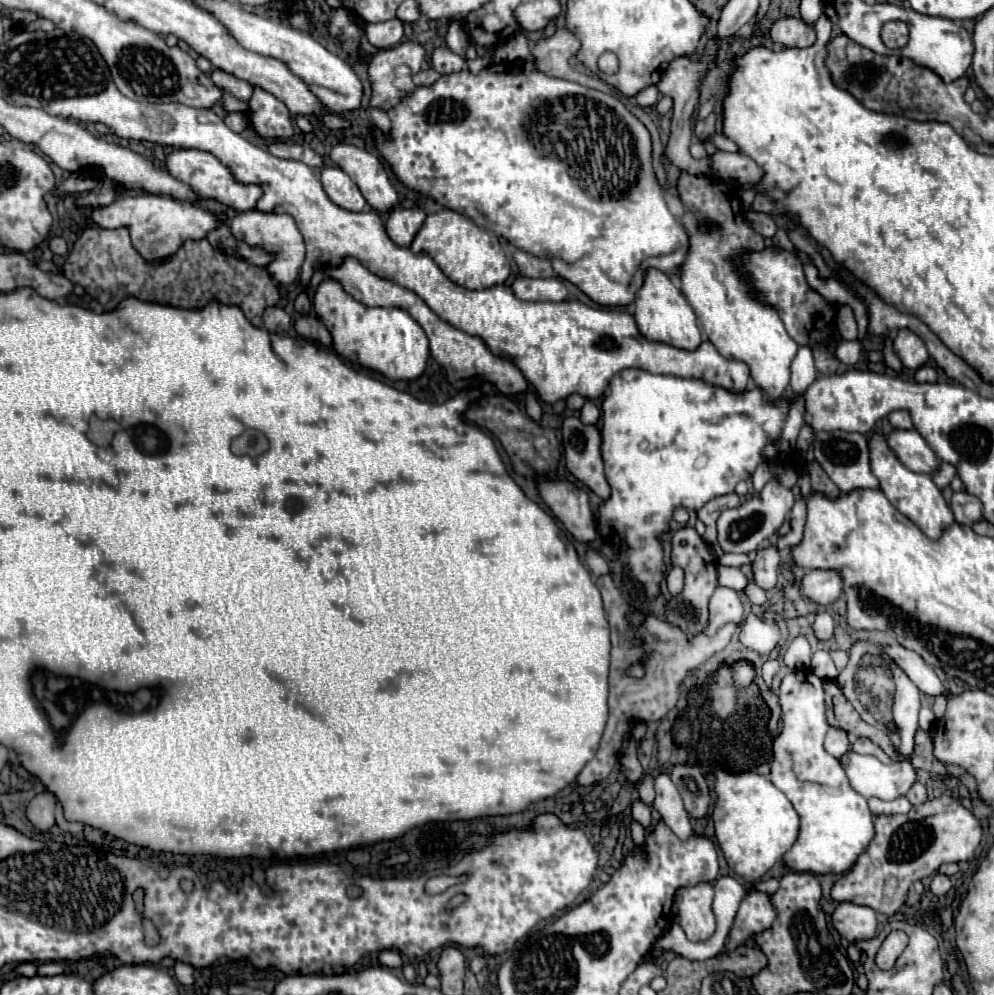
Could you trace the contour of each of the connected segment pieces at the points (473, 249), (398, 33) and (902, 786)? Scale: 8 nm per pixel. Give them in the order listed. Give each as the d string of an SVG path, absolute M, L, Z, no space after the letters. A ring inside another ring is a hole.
M451 209L427 215L411 243L411 249L415 253L427 253L449 279L467 289L487 289L505 283L509 277L509 261L499 239L483 227L477 227L469 217Z
M359 19L359 23L367 33L367 41L377 49L393 47L403 37L403 23L399 19L389 19L383 23L369 23L369 25L363 19Z
M847 751L839 761L851 787L867 799L895 799L907 795L917 779L915 767L909 761L893 761L885 765L877 757L859 755L855 751Z

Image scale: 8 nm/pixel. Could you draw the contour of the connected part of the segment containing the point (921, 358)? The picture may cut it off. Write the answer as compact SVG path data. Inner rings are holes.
M901 329L893 341L893 349L897 357L901 359L903 367L907 369L919 369L927 363L927 347L925 343L911 331L911 329Z

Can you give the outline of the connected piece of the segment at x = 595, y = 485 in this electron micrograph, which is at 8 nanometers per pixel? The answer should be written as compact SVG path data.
M567 417L561 427L565 461L573 477L585 483L601 499L609 497L609 483L605 479L601 459L601 433L595 425L585 425L577 417Z

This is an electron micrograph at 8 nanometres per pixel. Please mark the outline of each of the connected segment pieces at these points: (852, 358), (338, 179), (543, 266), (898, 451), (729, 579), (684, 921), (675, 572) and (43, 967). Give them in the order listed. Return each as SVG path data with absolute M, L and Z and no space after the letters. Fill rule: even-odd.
M841 340L841 342L836 347L835 355L841 363L846 365L854 365L862 357L861 344L858 340Z
M323 167L321 183L329 199L347 211L363 211L367 205L359 187L339 167Z
M521 249L515 253L513 259L519 265L523 277L555 277L555 271L551 269L551 263L547 259L539 259Z
M915 429L891 431L887 435L887 445L897 455L897 459L915 473L931 475L937 469L937 455Z
M719 565L717 567L717 577L719 577L719 585L723 587L729 587L733 591L737 591L739 595L745 593L747 589L747 575L739 569L739 567L725 567L725 565Z
M711 883L683 887L675 895L675 915L689 941L707 941L715 933L715 916L711 911L714 899Z
M673 567L667 573L667 587L669 587L671 595L679 595L683 591L683 581L685 581L685 573L681 567Z
M41 963L39 965L39 973L45 977L55 977L55 975L61 975L63 971L65 971L63 963Z

